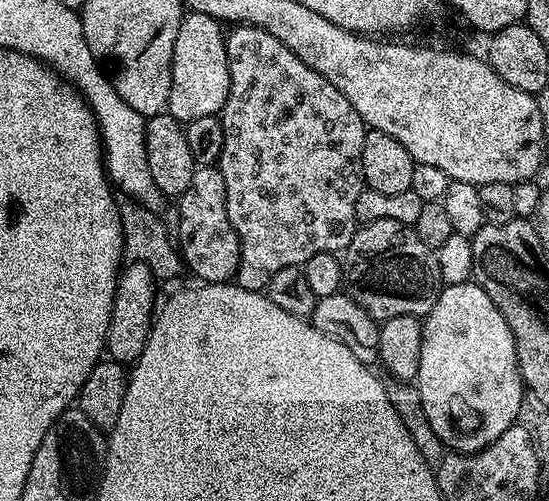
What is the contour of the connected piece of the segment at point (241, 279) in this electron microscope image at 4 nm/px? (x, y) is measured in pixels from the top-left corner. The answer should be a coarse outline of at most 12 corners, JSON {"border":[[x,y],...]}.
{"border":[[274,34],[226,36],[234,280],[343,253],[358,110]]}

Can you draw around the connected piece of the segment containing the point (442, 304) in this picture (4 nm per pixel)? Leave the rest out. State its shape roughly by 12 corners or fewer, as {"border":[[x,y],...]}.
{"border":[[445,286],[414,384],[445,449],[477,452],[526,400],[482,286]]}

